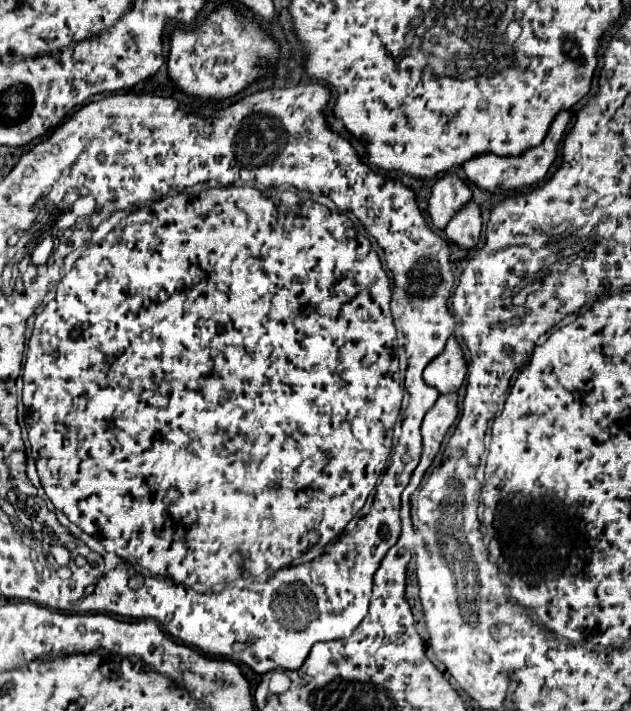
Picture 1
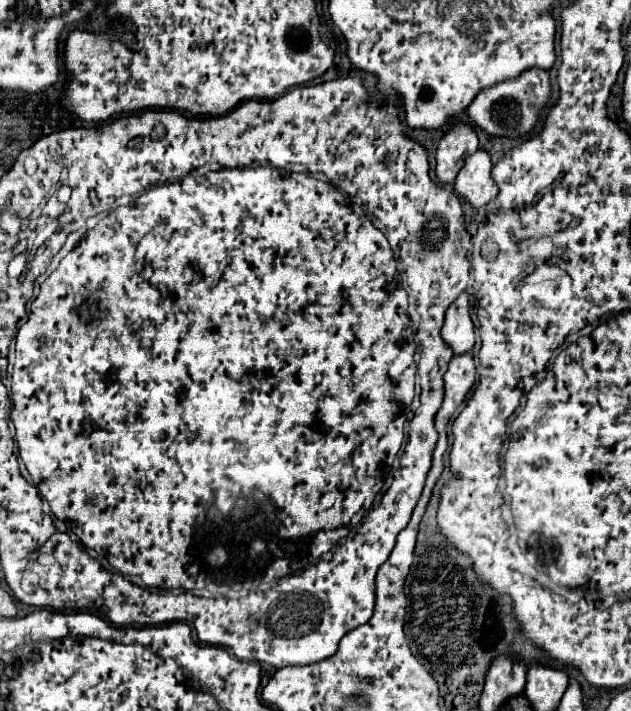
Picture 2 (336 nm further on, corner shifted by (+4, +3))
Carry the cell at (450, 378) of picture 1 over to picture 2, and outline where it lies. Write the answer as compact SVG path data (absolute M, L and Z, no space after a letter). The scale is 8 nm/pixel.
M462 293L446 311L442 337L454 355L464 355L474 347L474 325L468 307L468 295Z

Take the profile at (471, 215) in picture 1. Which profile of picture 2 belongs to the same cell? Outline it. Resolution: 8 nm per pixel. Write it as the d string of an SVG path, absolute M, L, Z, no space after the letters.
M476 151L460 169L454 181L454 191L474 209L488 205L498 193L490 171L490 155L486 151Z

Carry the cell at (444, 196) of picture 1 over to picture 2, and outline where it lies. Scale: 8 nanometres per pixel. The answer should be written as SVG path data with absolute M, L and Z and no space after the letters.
M456 123L442 137L436 151L436 177L442 185L452 185L466 159L478 151L478 137L472 125Z

